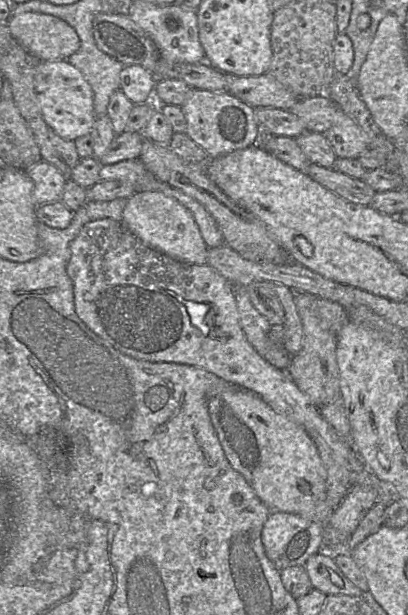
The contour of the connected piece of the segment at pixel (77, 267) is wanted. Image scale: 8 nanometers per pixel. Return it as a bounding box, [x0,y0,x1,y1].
[67,218,391,492]

